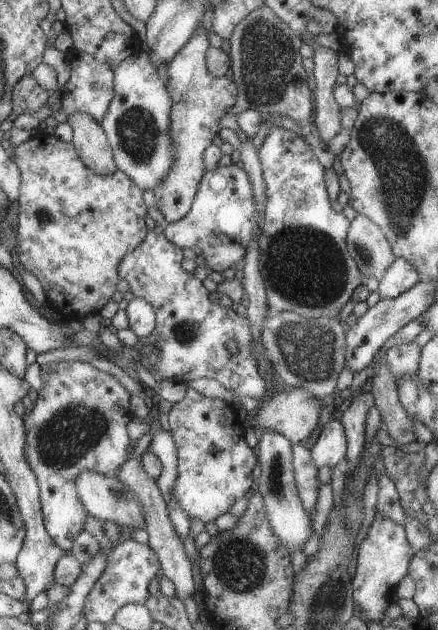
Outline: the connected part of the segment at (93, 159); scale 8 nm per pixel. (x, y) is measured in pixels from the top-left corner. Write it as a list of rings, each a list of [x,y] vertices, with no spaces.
[[[77,112],[68,116],[67,122],[74,133],[72,144],[76,154],[91,171],[103,176],[119,170],[107,134],[96,119]]]

